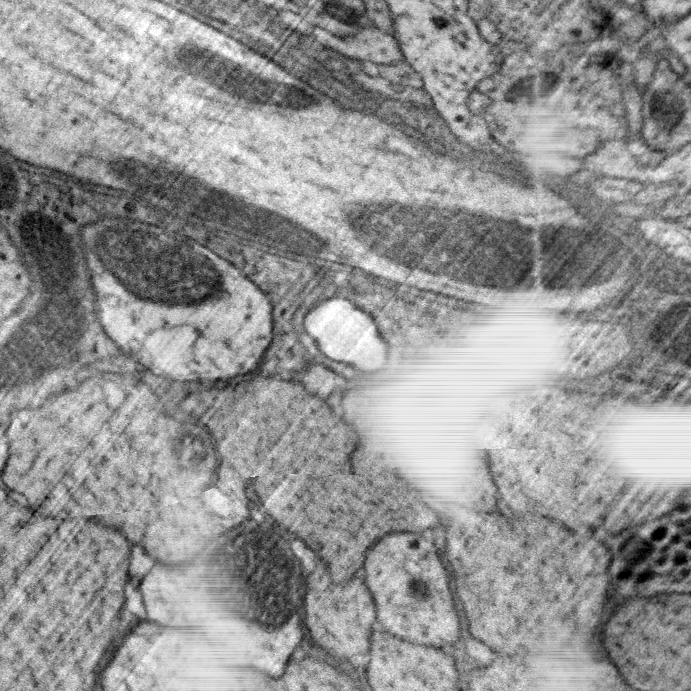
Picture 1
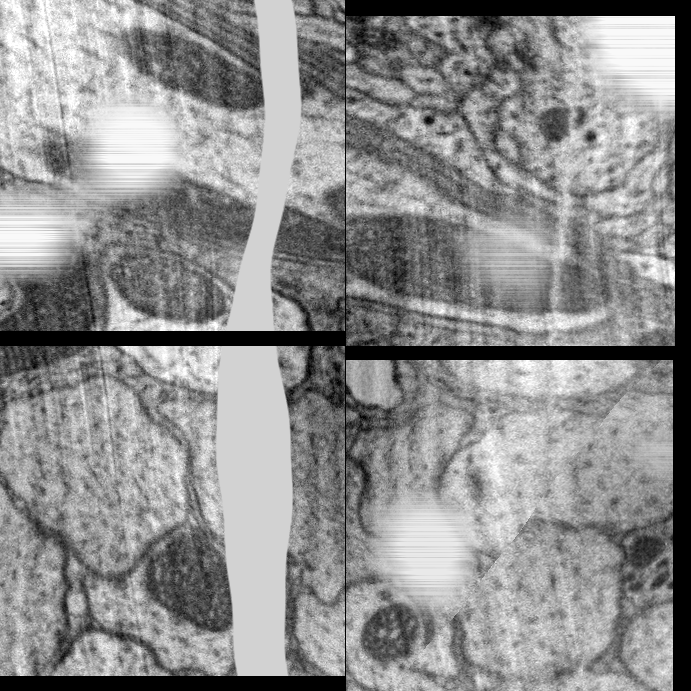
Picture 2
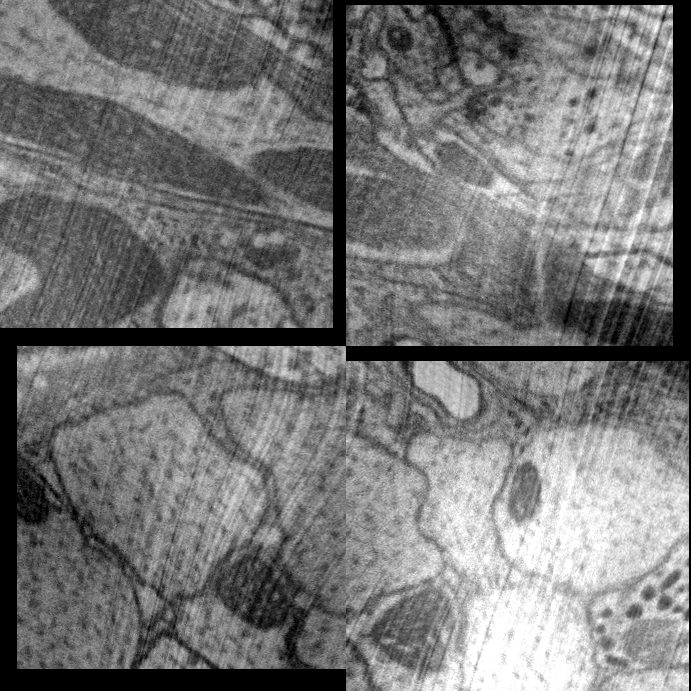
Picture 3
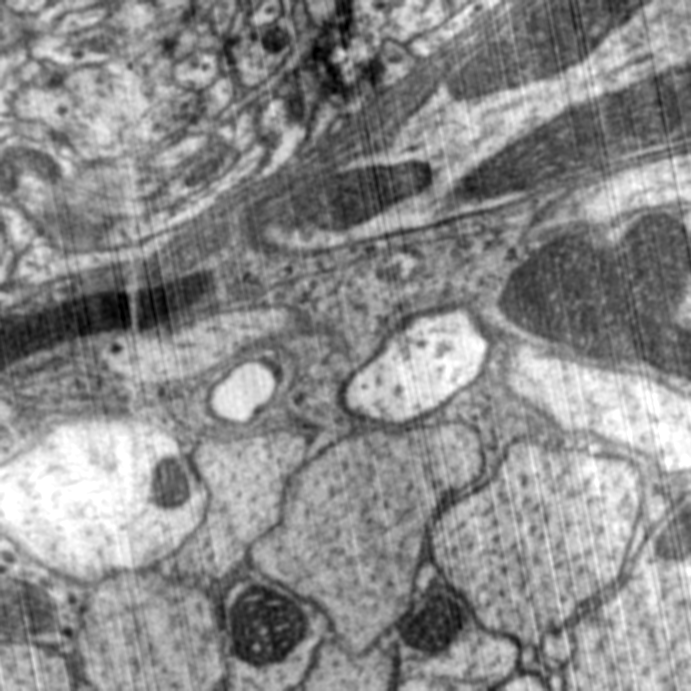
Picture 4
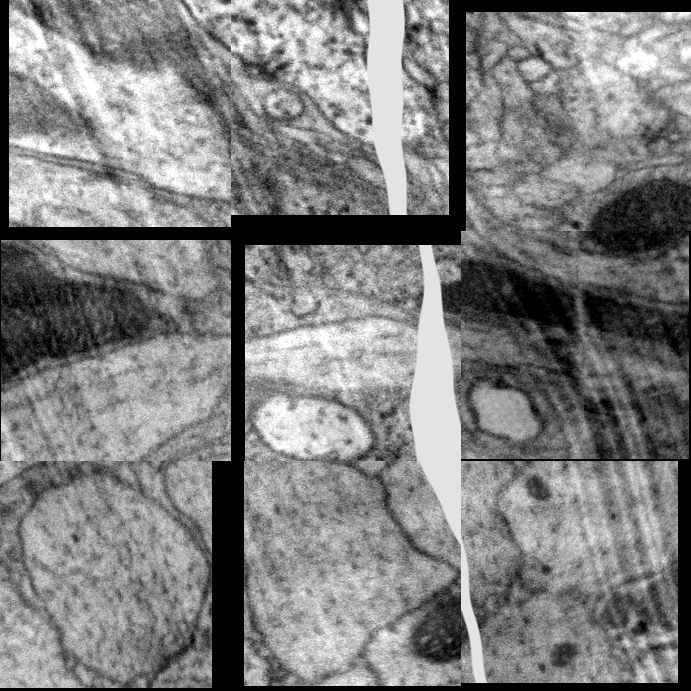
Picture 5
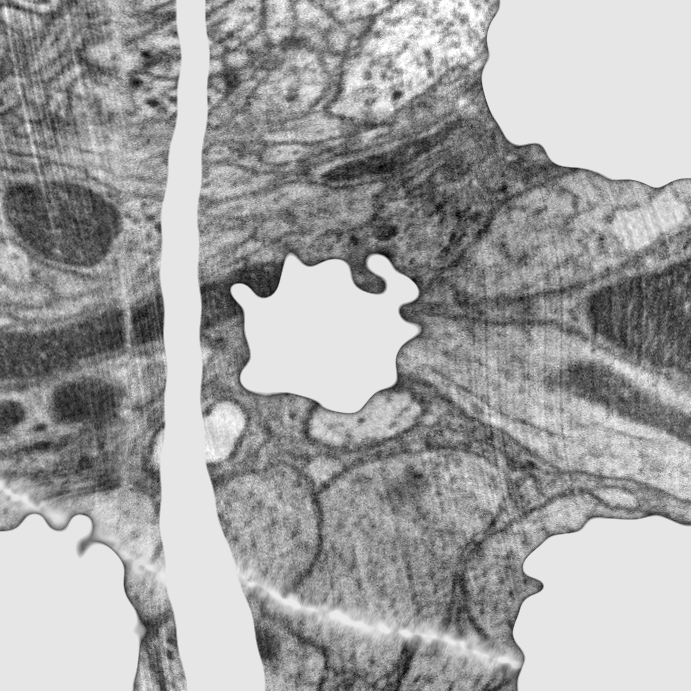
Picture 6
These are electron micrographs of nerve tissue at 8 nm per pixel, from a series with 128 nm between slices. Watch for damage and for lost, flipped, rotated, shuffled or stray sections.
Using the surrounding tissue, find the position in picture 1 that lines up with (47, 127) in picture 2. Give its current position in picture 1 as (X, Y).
(55, 119)

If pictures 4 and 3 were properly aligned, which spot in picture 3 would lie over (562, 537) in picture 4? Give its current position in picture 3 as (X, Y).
(140, 508)

